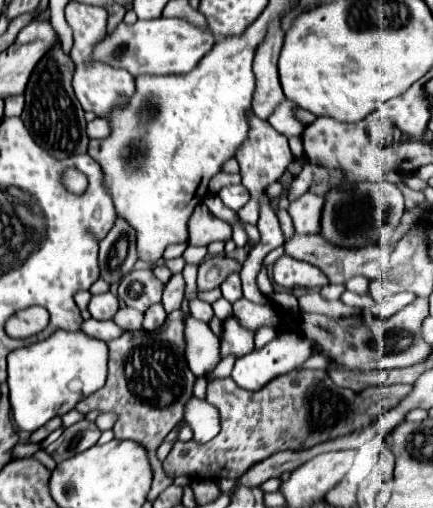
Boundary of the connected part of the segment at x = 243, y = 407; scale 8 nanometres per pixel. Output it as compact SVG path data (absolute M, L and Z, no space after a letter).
M307 368L277 376L257 392L239 388L233 378L217 378L213 380L213 390L207 390L205 400L219 408L221 432L207 444L177 440L169 456L163 460L163 468L169 476L185 474L195 480L239 478L253 464L279 450L311 448L319 442L349 434L351 426L353 430L359 430L373 424L381 414L397 406L399 400L409 392L411 386L373 386L353 392L335 386L327 370Z

